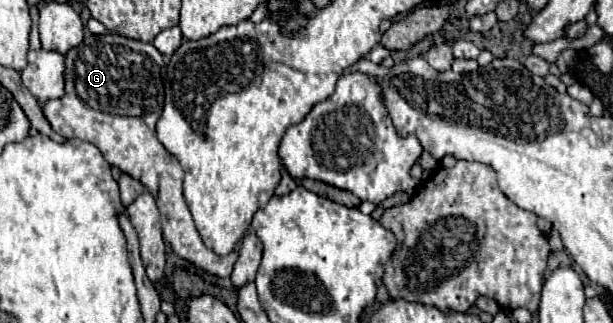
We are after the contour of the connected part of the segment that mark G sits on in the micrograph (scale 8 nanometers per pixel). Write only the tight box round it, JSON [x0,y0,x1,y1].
[43,32,237,278]

